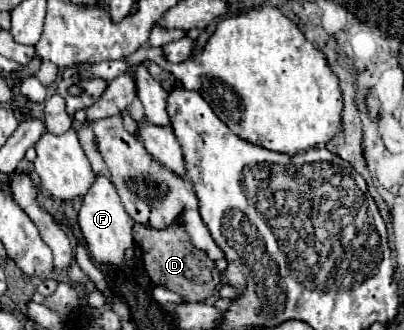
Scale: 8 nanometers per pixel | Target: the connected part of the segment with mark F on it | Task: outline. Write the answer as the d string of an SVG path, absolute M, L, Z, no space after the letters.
M98 176L94 186L82 198L82 208L80 208L80 214L78 214L78 222L80 222L80 230L86 238L86 244L88 244L88 252L90 252L90 256L96 264L122 266L126 262L124 254L134 244L132 228L134 228L136 222L124 210L122 202L118 198L118 192L116 192L114 184L108 178Z

